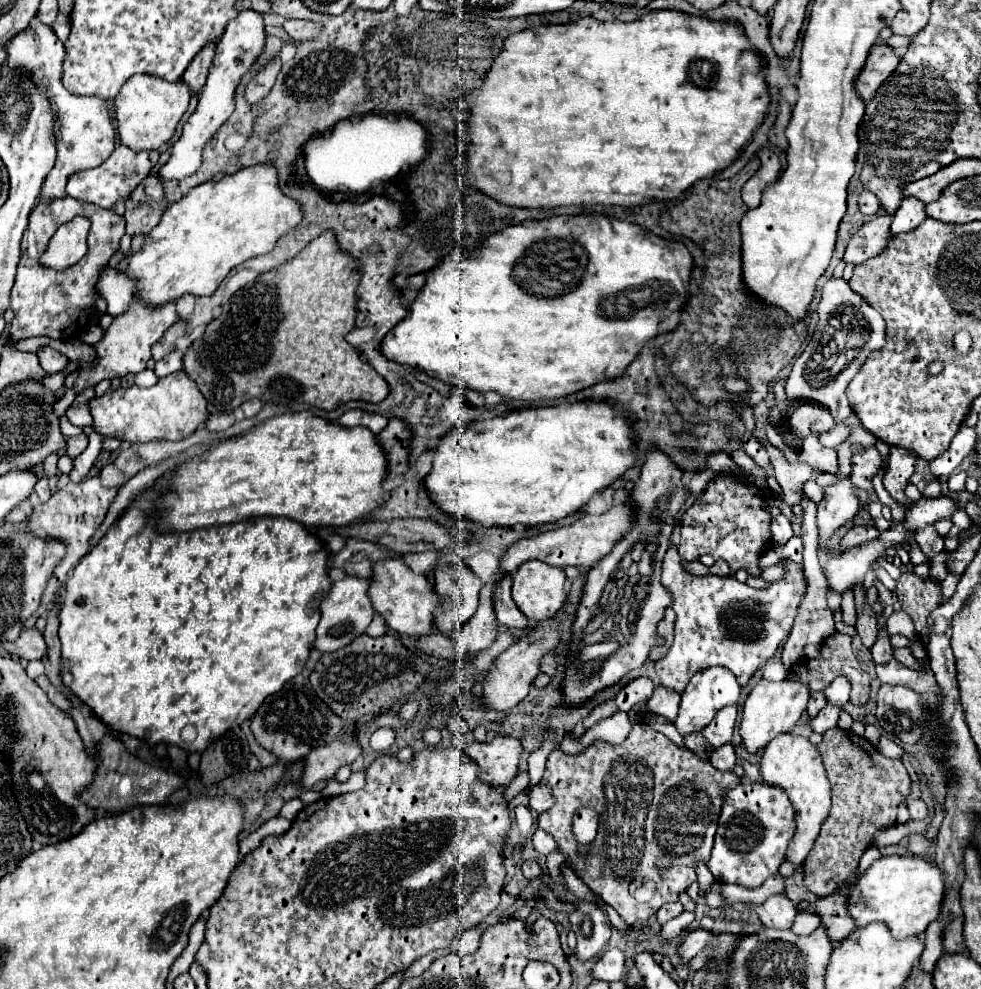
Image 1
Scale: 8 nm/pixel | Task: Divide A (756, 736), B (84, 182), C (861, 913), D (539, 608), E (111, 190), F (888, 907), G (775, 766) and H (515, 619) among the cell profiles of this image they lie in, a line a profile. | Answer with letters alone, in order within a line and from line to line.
A
B E
C F
D
G
H

